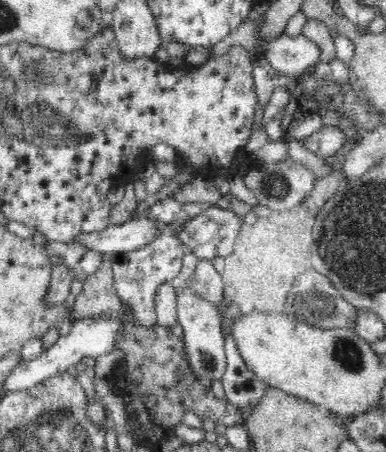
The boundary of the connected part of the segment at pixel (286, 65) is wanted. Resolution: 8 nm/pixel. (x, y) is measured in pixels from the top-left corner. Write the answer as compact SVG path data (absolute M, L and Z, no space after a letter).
M284 33L267 46L264 56L281 74L295 76L321 61L321 47L302 34L291 37Z

